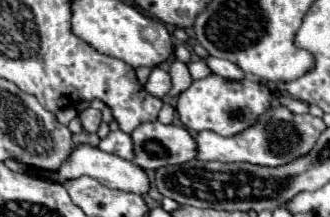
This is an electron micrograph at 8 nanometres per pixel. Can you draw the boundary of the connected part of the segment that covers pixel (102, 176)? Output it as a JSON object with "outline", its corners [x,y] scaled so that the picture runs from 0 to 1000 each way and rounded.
{"outline":[[[233,664],[221,682],[221,700],[209,710],[209,728],[185,756],[173,811],[161,811],[161,820],[167,829],[215,829],[215,820],[239,820],[239,811],[276,811],[324,866],[355,866],[355,876],[379,876],[379,885],[403,885],[403,894],[439,894],[452,876],[452,820],[415,756],[355,728],[348,710],[324,710],[276,664]]]}

